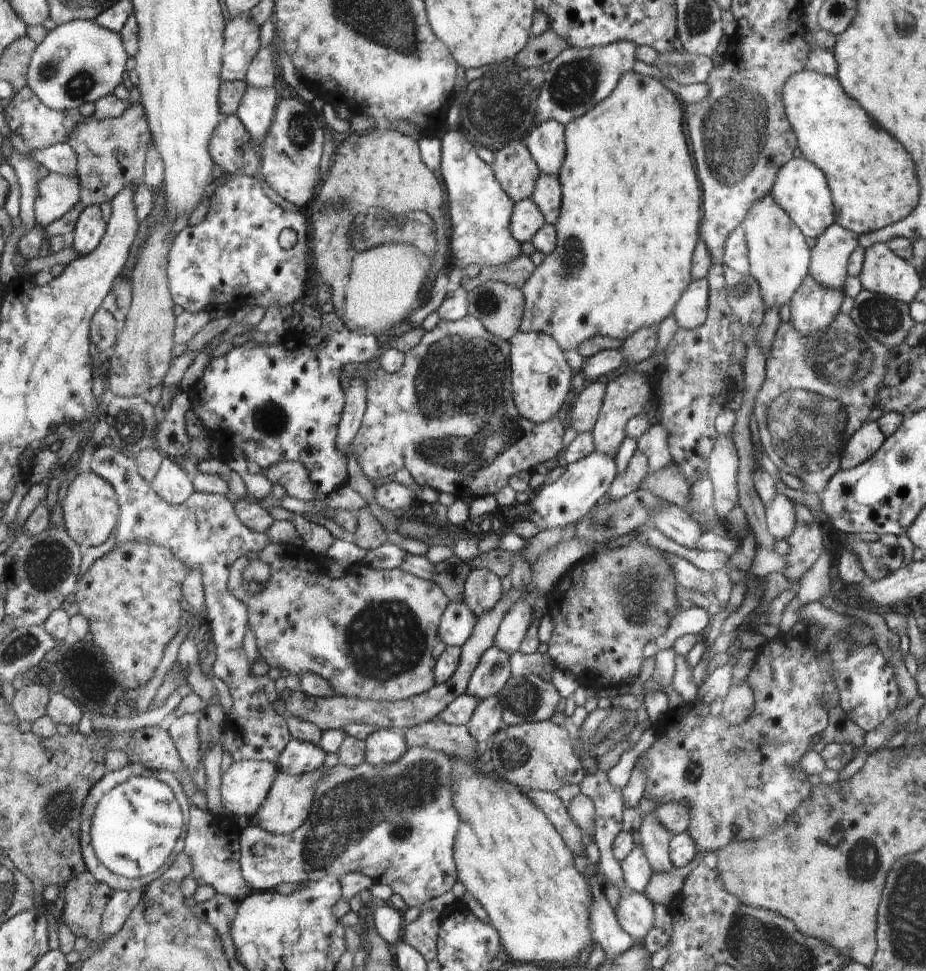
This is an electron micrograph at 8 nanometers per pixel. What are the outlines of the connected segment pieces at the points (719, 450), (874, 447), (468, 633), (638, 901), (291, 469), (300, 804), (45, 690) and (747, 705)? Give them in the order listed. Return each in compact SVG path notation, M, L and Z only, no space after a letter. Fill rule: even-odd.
M720 436L710 456L708 476L714 486L714 508L724 518L738 505L739 456L733 440Z
M875 418L862 424L841 453L841 468L854 469L870 460L886 440L887 436L880 430L879 422Z
M464 601L451 602L440 622L440 640L446 646L462 648L470 640L478 619Z
M623 892L616 910L613 911L620 928L635 942L642 942L654 926L654 905L643 892Z
M280 460L272 463L263 473L274 486L284 489L286 495L296 500L308 502L323 497L316 494L308 470L300 462Z
M320 766L314 772L302 775L289 775L278 772L274 784L268 793L267 800L260 806L255 819L253 820L260 828L264 828L272 834L286 835L299 829L310 816L312 794L316 782L320 782L328 768Z
M21 681L13 705L20 720L33 722L48 715L52 691L44 684Z
M733 682L723 700L721 715L732 724L742 724L749 719L754 710L753 690L747 682Z

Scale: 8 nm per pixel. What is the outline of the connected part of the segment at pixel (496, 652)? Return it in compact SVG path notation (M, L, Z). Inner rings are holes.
M496 644L484 652L467 686L468 696L479 702L502 692L504 685L511 680L511 655L500 650Z

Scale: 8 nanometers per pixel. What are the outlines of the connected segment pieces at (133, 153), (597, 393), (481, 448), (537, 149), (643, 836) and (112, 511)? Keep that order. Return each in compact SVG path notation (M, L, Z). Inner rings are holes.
M143 104L130 106L118 118L98 120L90 116L74 129L69 143L78 153L78 174L82 185L82 202L78 203L64 218L52 222L46 229L48 236L64 235L74 231L80 214L92 204L104 204L113 200L128 186L144 180L148 152L152 146L154 133L148 112Z
M596 379L580 392L572 410L568 411L569 426L576 432L591 432L596 424L606 392L606 379Z
M466 315L457 321L440 320L430 332L424 333L422 340L405 353L405 363L402 368L394 373L388 374L387 371L382 370L380 367L376 370L368 370L366 372L366 410L363 414L362 422L360 422L360 428L352 440L352 454L356 458L356 462L362 468L362 472L371 480L372 483L378 482L380 478L386 478L390 474L398 472L398 470L408 470L414 482L420 486L420 488L431 487L439 493L446 493L455 495L457 497L470 496L472 499L478 499L487 496L496 496L504 486L508 485L508 480L518 474L518 472L533 472L533 468L538 464L545 463L552 458L561 457L564 450L562 442L564 438L565 426L562 426L559 418L548 418L546 422L530 422L530 420L518 418L518 412L514 408L512 402L512 388L510 388L510 342L507 340L498 338L493 335L491 331L484 326L483 322L480 322L479 318ZM516 426L520 426L524 432L520 438L516 438Z
M556 120L540 122L529 131L525 140L526 148L532 155L539 172L556 176L565 157L565 136L562 124Z
M655 810L642 818L637 835L642 843L642 852L654 872L672 872L675 866L669 858L669 834L664 824L656 817Z
M93 470L90 473L80 474L77 476L67 493L62 509L66 517L66 528L70 536L85 547L100 546L104 542L108 542L116 528L119 528L119 520L121 513L119 494L116 492L116 487L112 486L102 475L96 474Z

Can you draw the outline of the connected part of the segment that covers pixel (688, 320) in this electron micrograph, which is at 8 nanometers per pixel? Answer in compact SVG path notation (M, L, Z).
M698 279L688 286L679 302L676 302L674 318L680 328L694 330L706 322L709 307L708 279Z

